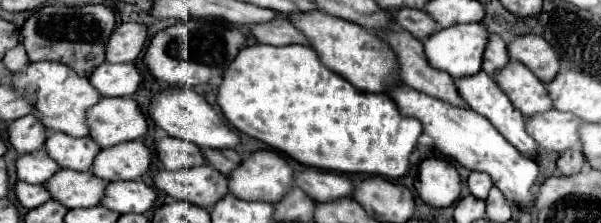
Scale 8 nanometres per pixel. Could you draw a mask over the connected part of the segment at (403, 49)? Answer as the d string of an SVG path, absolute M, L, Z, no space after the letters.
M394 28L394 32L386 32L388 44L394 48L400 60L400 78L406 86L416 88L418 92L424 92L432 98L444 100L456 108L468 110L470 106L462 100L458 94L458 88L452 80L452 76L444 70L436 70L428 64L428 58L424 54L424 46L420 40L414 40L410 32Z

